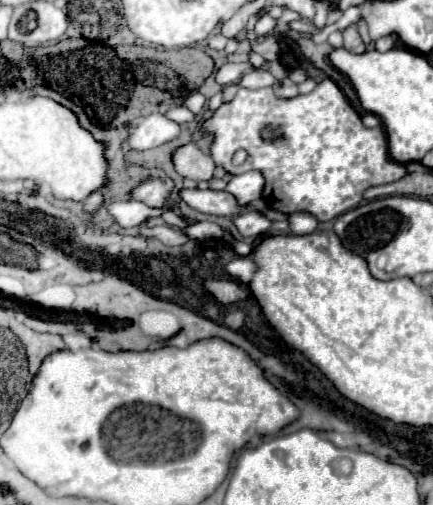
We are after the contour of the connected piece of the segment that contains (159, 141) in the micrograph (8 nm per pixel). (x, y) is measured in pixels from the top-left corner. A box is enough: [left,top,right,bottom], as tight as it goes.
[125,113,181,151]

